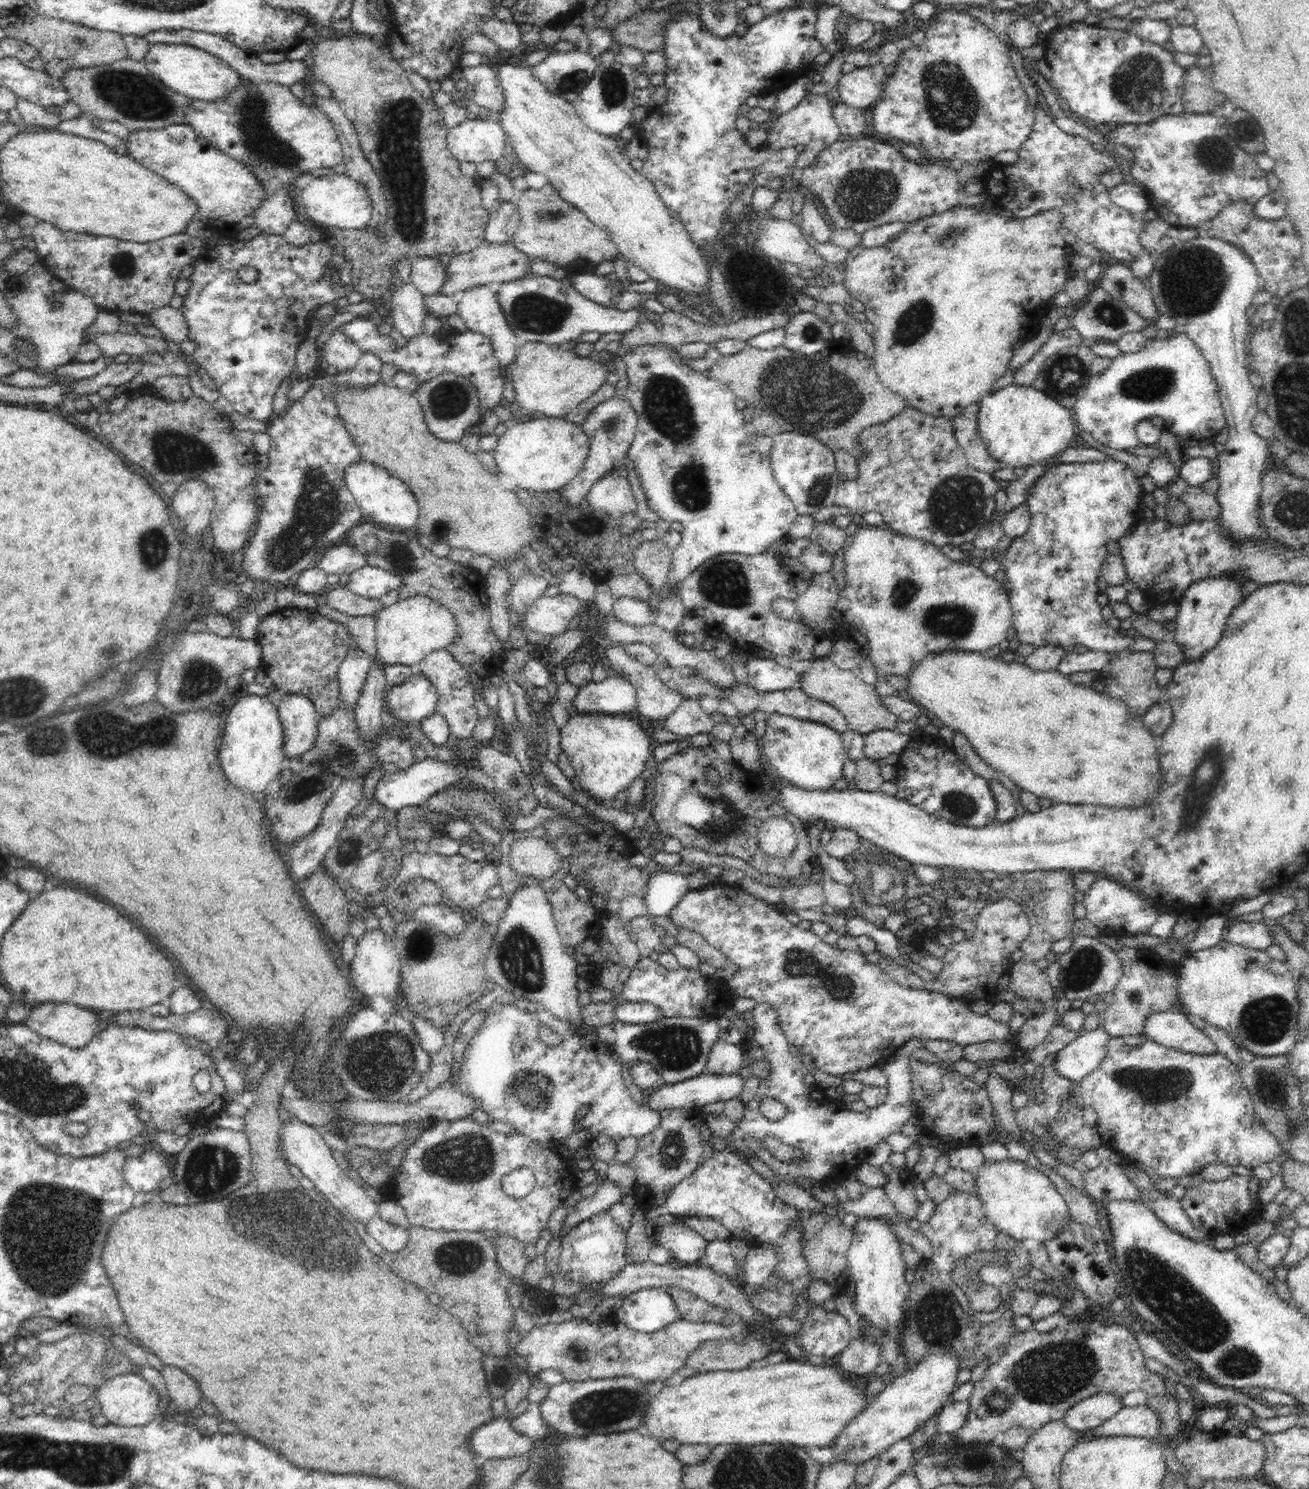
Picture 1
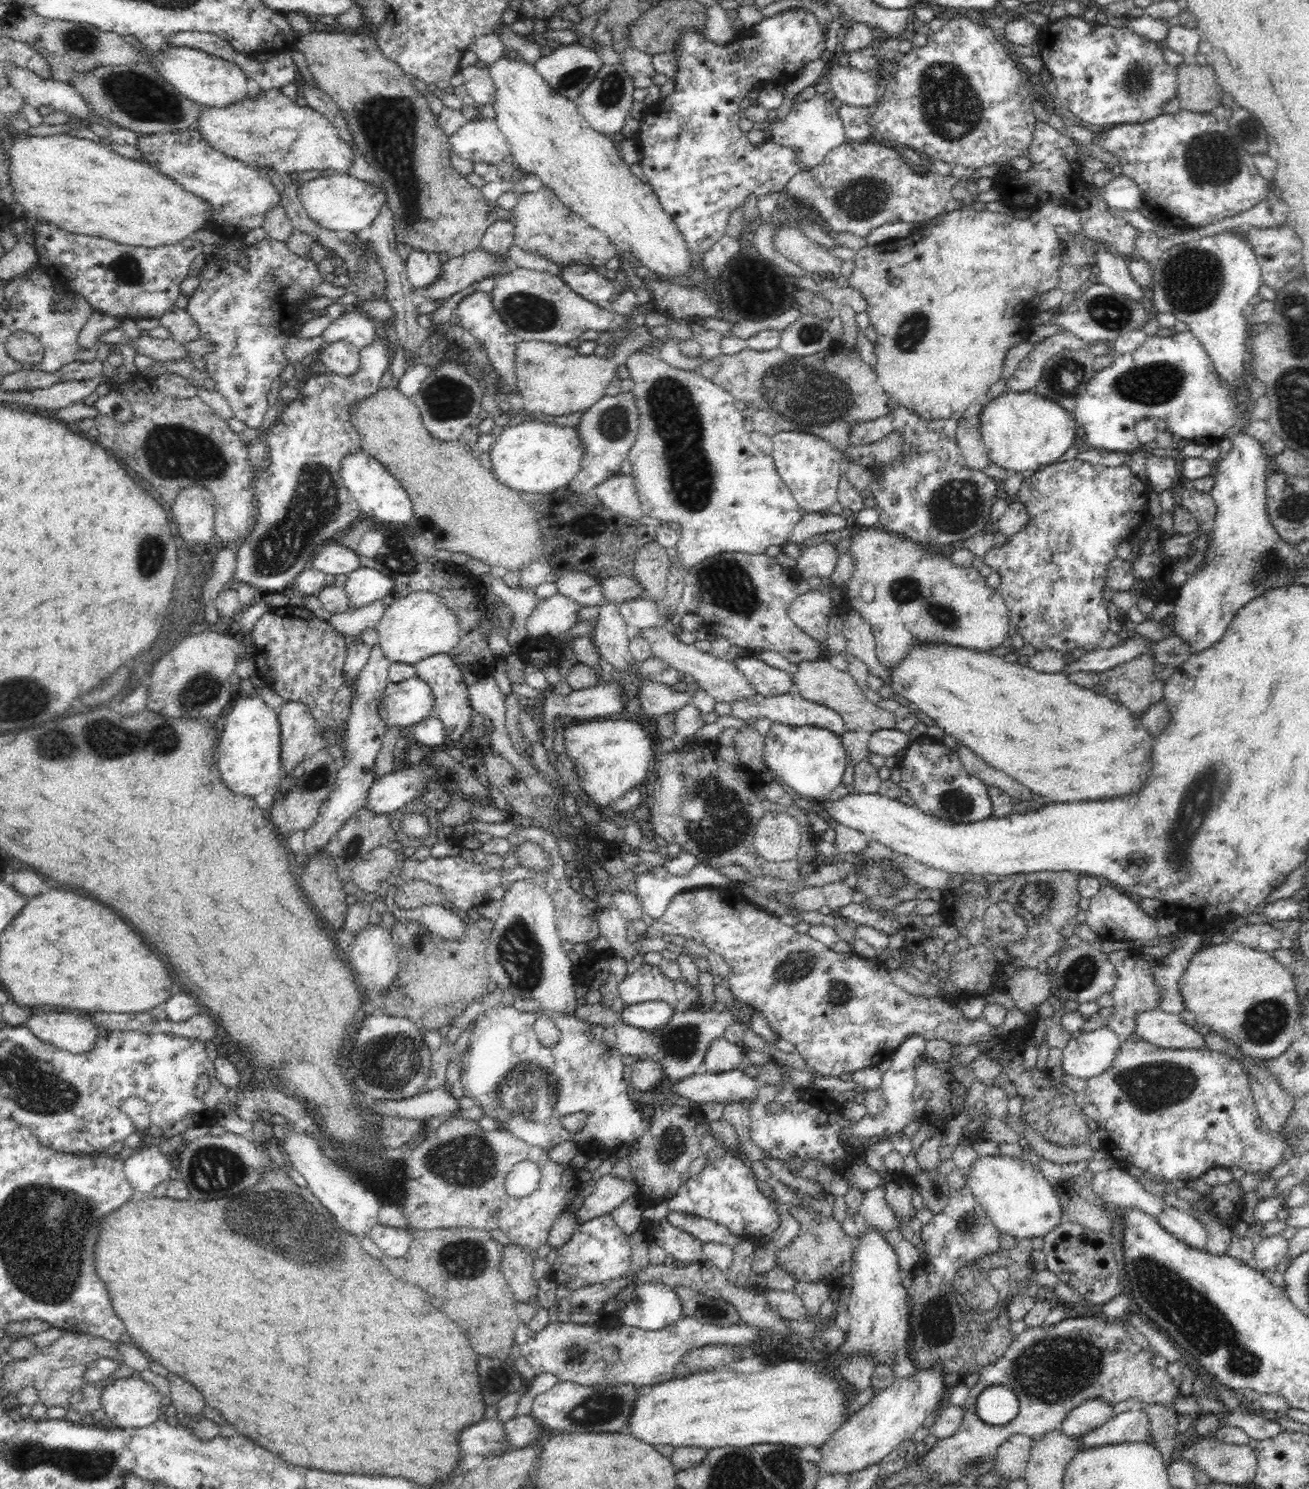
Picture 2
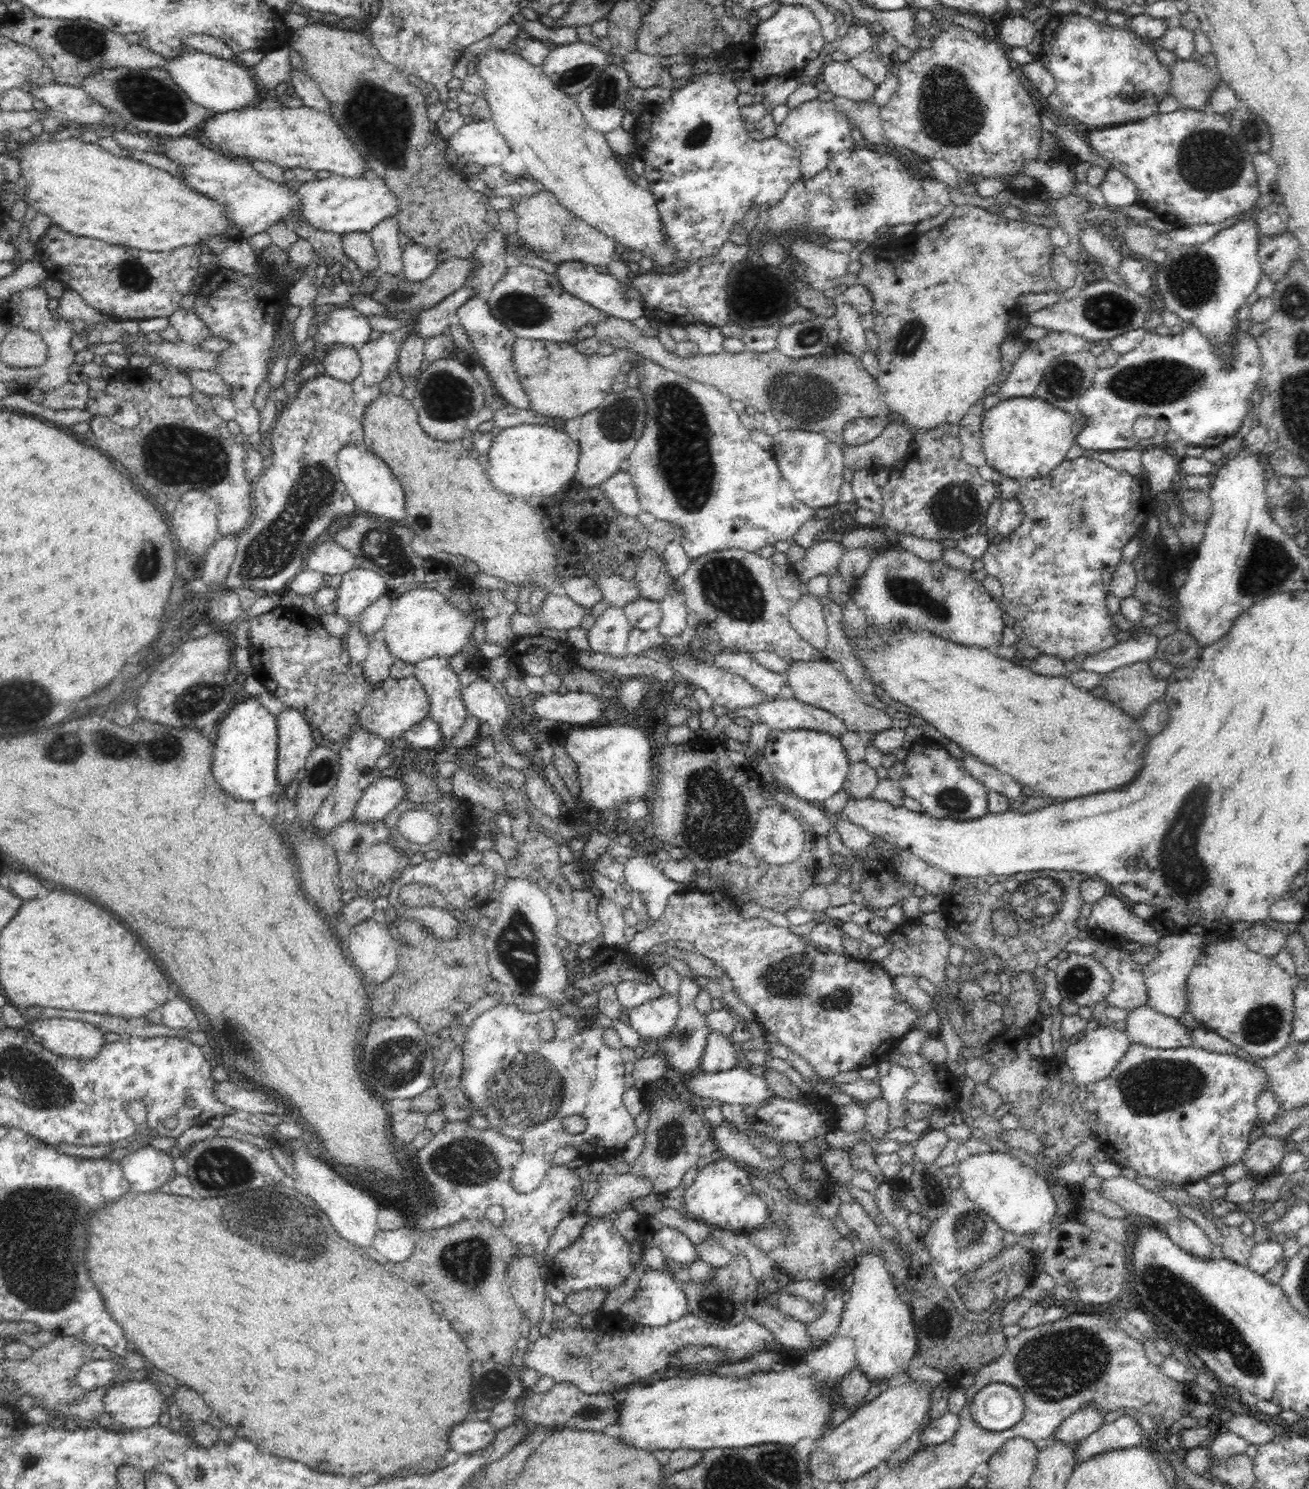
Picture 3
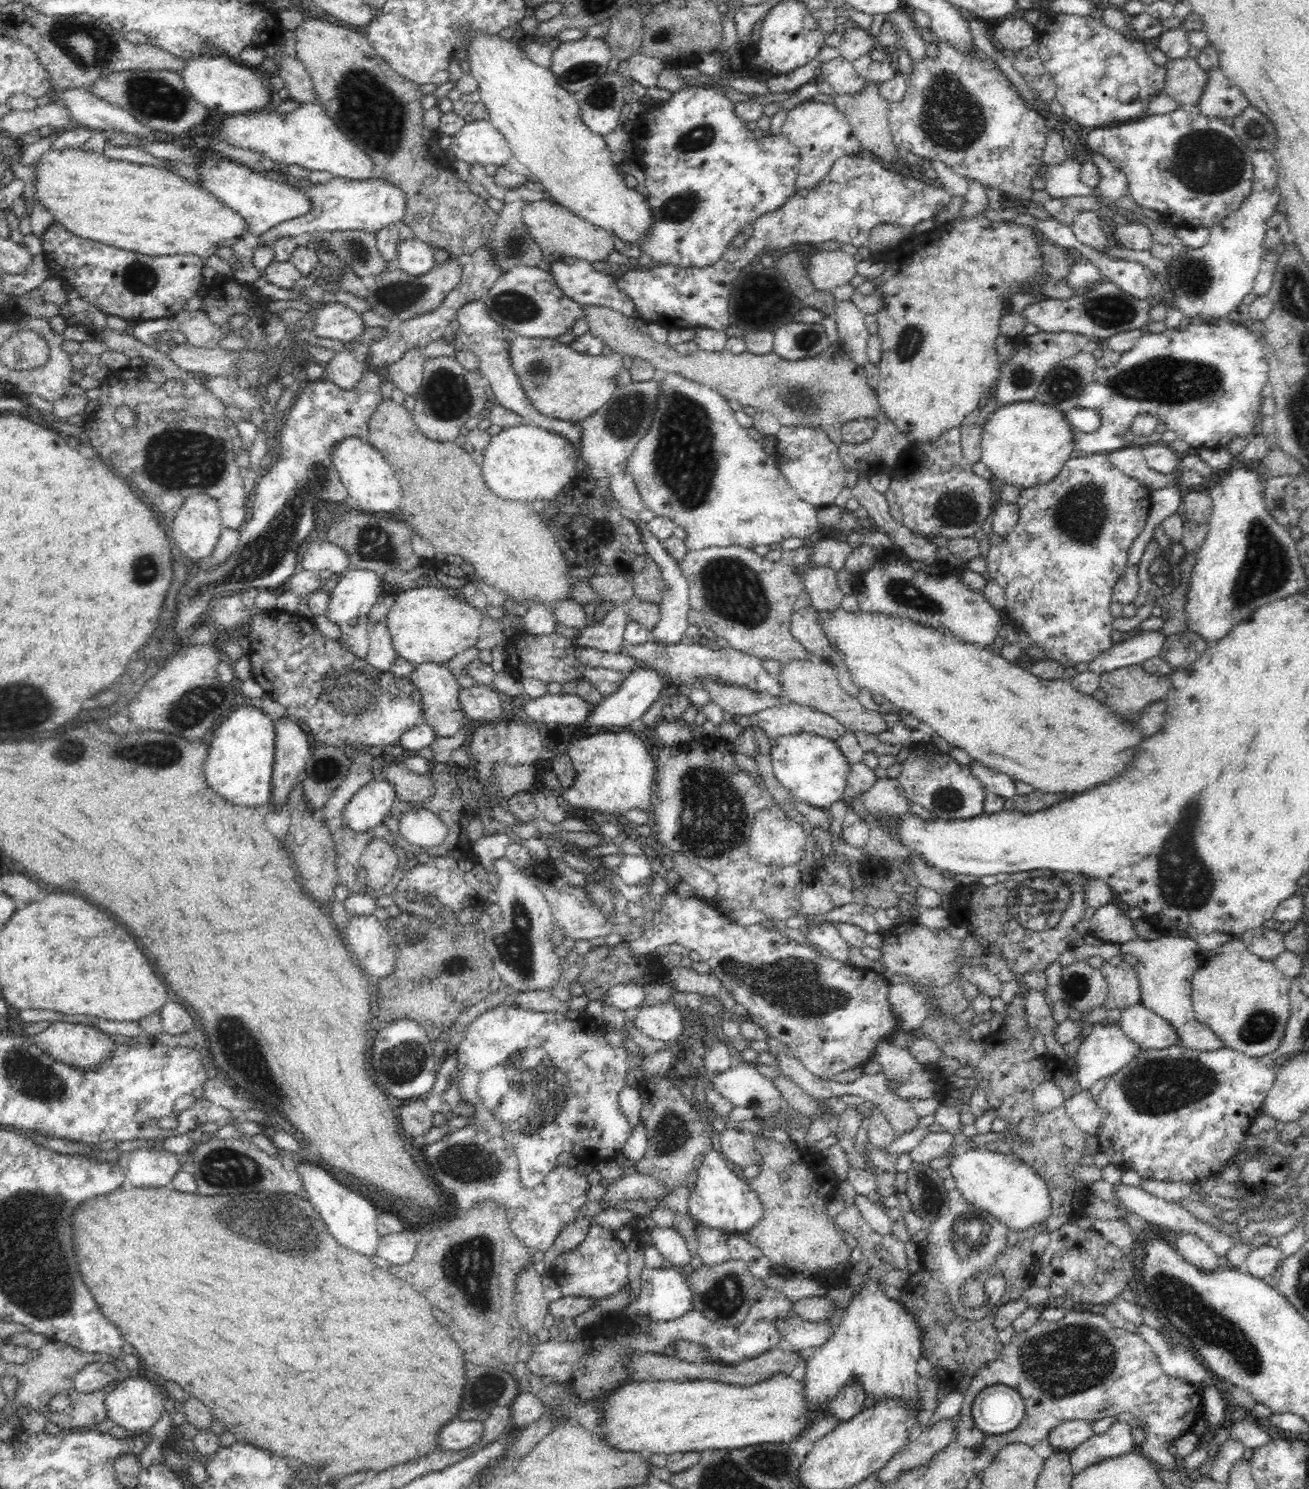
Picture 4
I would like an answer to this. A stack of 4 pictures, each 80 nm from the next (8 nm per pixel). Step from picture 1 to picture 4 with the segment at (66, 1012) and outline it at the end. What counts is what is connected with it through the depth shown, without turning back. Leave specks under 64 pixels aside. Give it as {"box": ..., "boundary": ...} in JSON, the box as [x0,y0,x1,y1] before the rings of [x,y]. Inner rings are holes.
{"box":[32,1021,117,1072],"boundary":[[[62,1021],[51,1022],[50,1026],[34,1036],[32,1042],[52,1060],[69,1064],[82,1072],[102,1066],[117,1046],[117,1043],[114,1043],[110,1039],[110,1035],[104,1031],[84,1024],[70,1024]]]}

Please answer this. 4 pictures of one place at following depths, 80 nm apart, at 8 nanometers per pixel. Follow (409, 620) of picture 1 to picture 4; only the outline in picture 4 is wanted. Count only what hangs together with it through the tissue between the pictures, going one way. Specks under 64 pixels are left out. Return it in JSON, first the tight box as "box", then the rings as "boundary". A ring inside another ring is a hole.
{"box":[385,586,482,665],"boundary":[[[418,586],[395,596],[385,623],[396,656],[418,665],[426,662],[448,663],[456,654],[474,646],[481,635],[482,620],[479,608],[474,608],[460,596],[453,598],[446,588]]]}

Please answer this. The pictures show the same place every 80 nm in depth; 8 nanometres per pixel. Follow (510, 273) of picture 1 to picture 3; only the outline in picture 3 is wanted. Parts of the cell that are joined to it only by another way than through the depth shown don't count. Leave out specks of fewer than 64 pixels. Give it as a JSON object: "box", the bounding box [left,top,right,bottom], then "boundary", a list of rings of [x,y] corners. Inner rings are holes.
{"box":[369,256,472,314],"boundary":[[[450,256],[446,261],[440,263],[426,280],[420,282],[410,282],[404,274],[396,277],[396,275],[380,273],[374,292],[371,292],[369,297],[382,304],[390,314],[394,314],[394,312],[403,314],[414,308],[432,308],[450,296],[450,293],[456,292],[466,282],[472,263],[470,258]]]}

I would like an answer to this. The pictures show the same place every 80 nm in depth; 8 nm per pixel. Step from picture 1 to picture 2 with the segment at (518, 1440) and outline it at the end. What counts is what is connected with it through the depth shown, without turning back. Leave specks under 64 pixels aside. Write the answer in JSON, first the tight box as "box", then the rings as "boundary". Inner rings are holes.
{"box":[458,1419,514,1458],"boundary":[[[496,1419],[480,1420],[470,1428],[464,1428],[458,1436],[462,1455],[481,1454],[485,1458],[499,1457],[514,1449],[507,1444],[504,1423]]]}

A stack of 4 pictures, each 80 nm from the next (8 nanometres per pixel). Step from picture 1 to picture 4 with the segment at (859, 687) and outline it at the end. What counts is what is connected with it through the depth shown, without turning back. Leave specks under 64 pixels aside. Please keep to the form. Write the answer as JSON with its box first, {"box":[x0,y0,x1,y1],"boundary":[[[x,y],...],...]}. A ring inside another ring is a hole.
{"box":[778,660,892,736],"boundary":[[[791,660],[782,666],[778,681],[786,690],[791,702],[824,712],[836,718],[848,731],[860,730],[871,736],[877,736],[891,725],[892,720],[883,712],[874,712],[862,706],[853,696],[846,694],[836,676],[836,668],[827,660]]]}

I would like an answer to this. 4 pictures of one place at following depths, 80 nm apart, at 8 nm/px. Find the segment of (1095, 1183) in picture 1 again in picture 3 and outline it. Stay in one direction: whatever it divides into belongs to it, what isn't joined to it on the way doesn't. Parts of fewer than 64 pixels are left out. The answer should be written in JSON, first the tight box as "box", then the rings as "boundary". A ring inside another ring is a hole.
{"box":[1100,1175,1184,1226],"boundary":[[[1122,1175],[1103,1179],[1100,1192],[1108,1200],[1116,1202],[1118,1206],[1132,1214],[1134,1218],[1142,1217],[1158,1226],[1184,1217],[1177,1205]]]}

